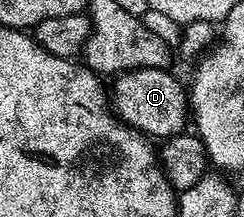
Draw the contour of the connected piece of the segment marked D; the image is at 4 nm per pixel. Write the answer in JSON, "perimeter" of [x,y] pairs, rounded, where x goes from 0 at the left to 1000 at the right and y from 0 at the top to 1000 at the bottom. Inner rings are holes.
{"perimeter":[[[574,313],[463,364],[467,401],[443,415],[443,465],[488,553],[594,618],[602,641],[676,645],[750,613],[770,581],[770,415],[730,382],[730,359],[693,318]]]}

